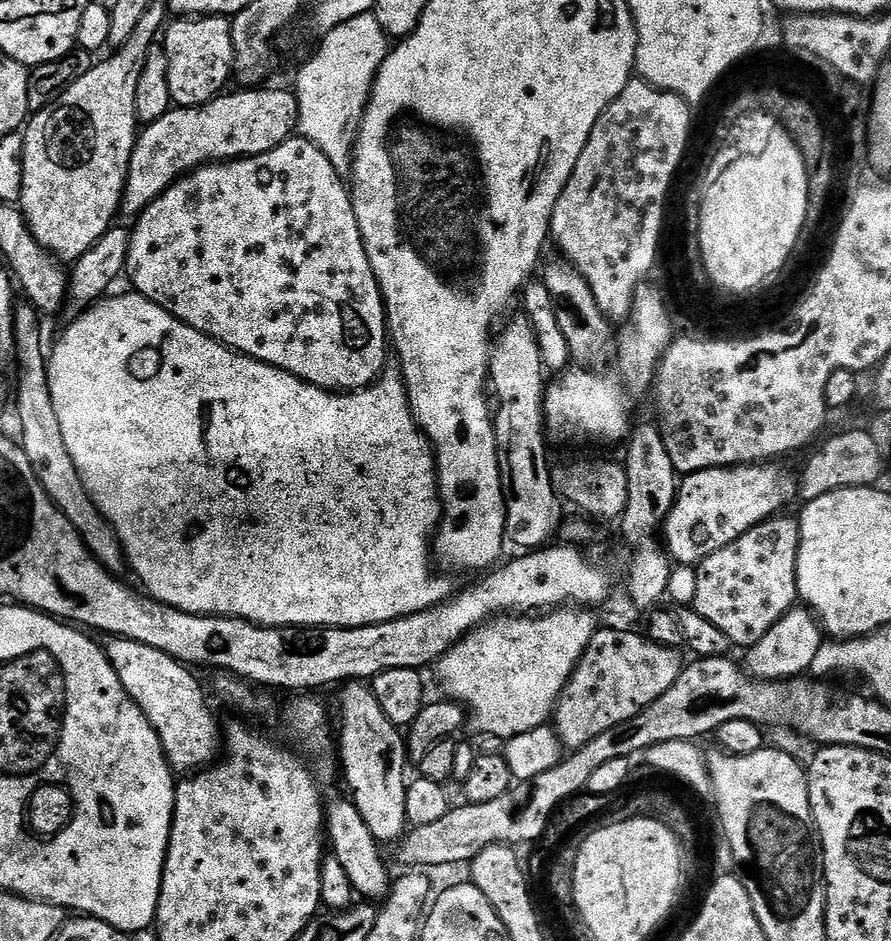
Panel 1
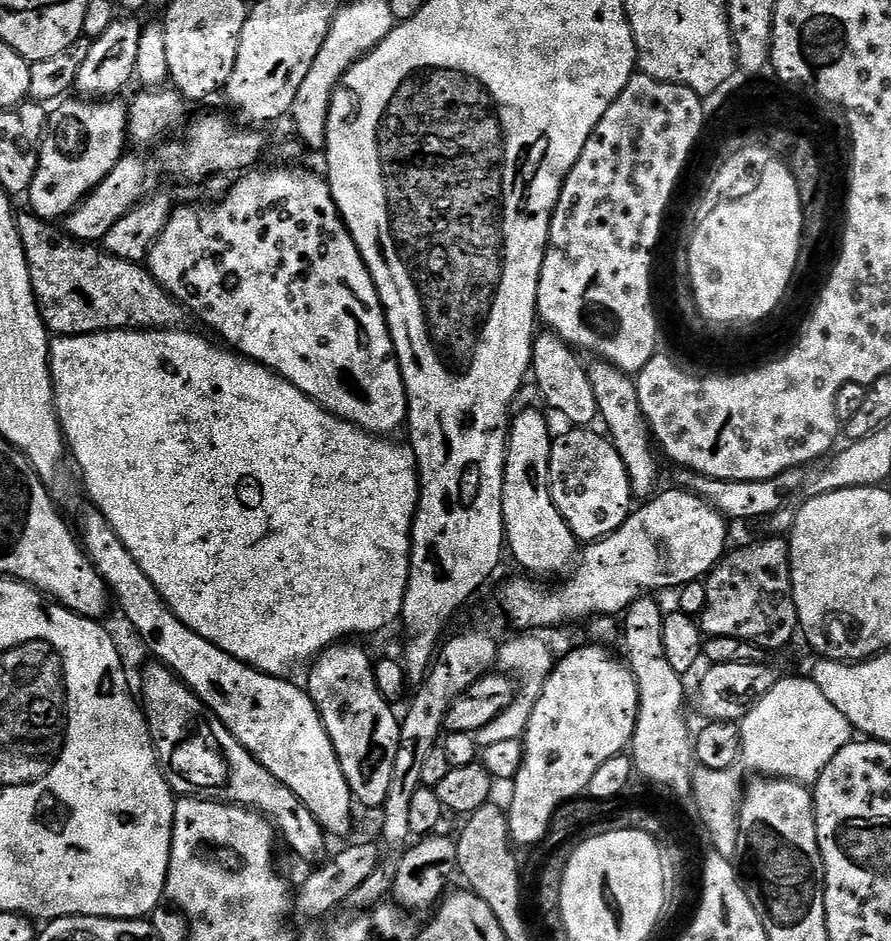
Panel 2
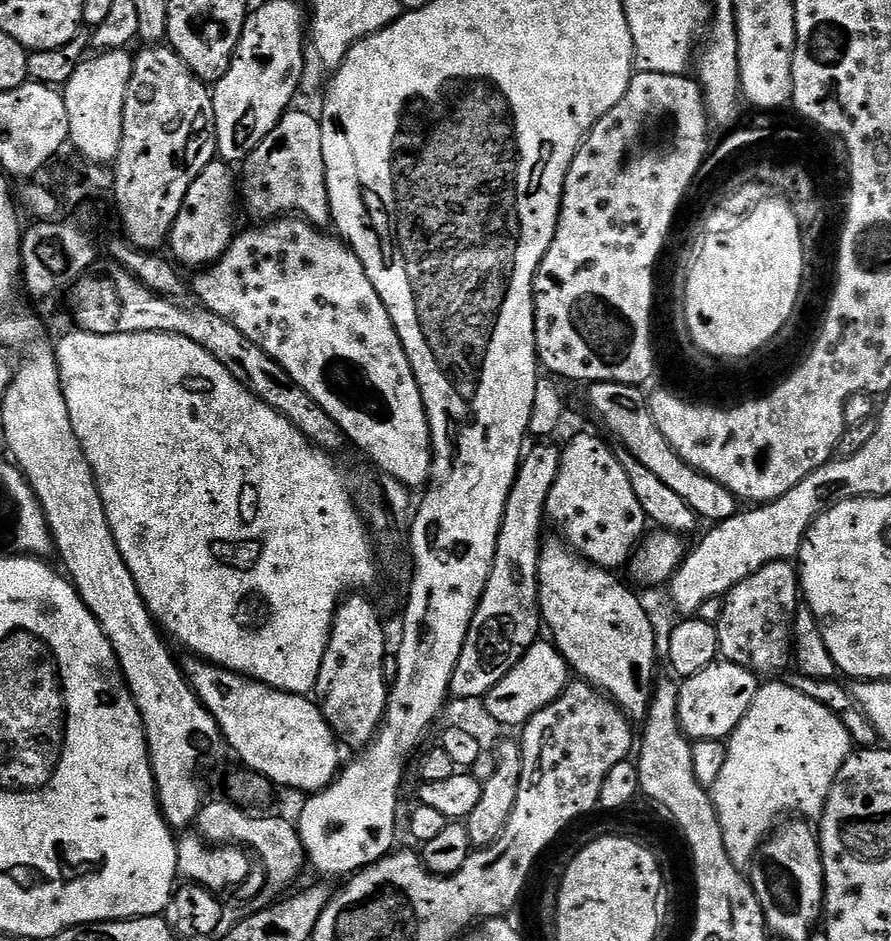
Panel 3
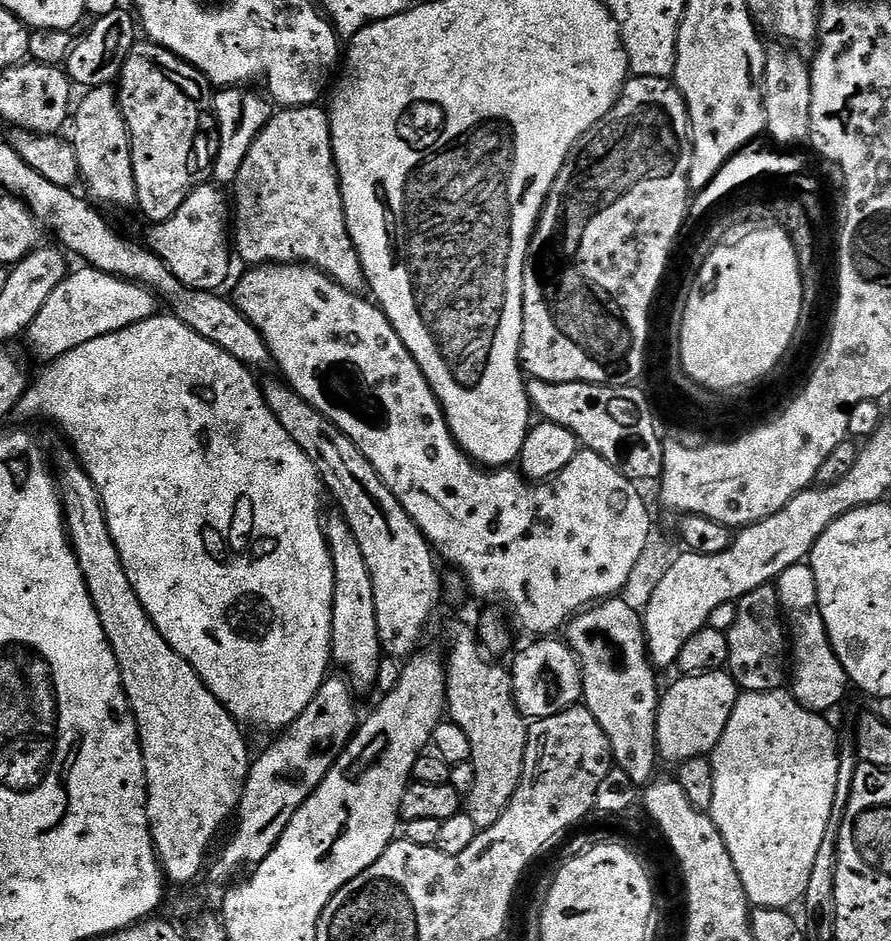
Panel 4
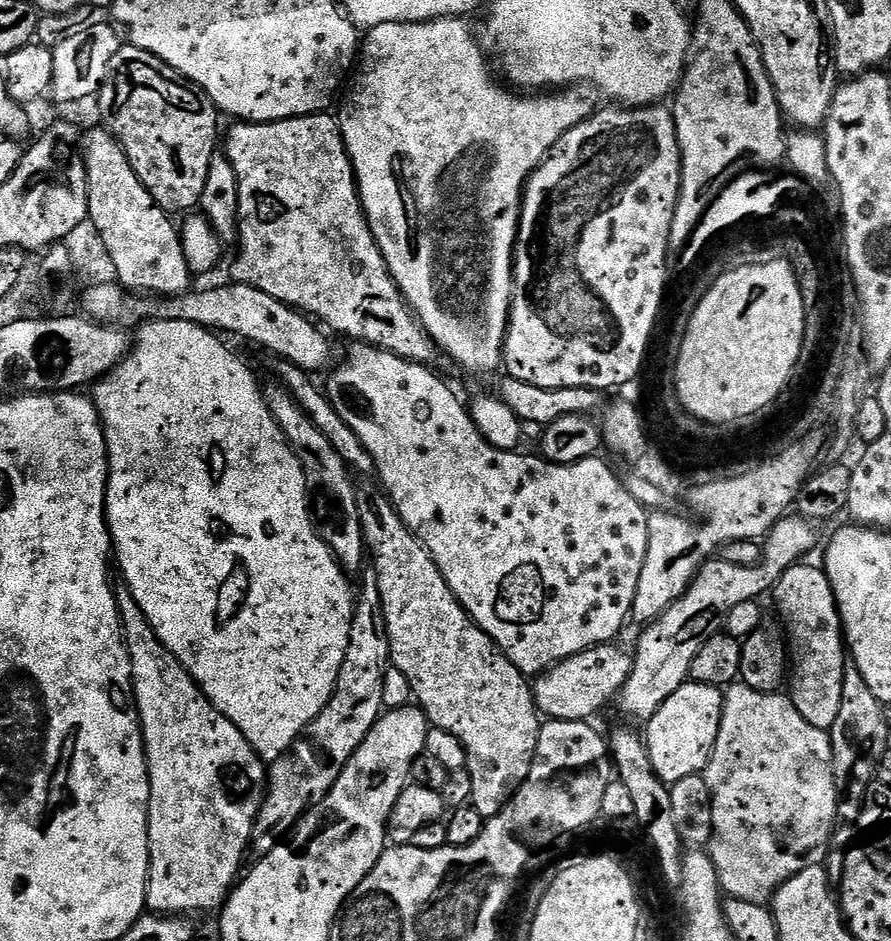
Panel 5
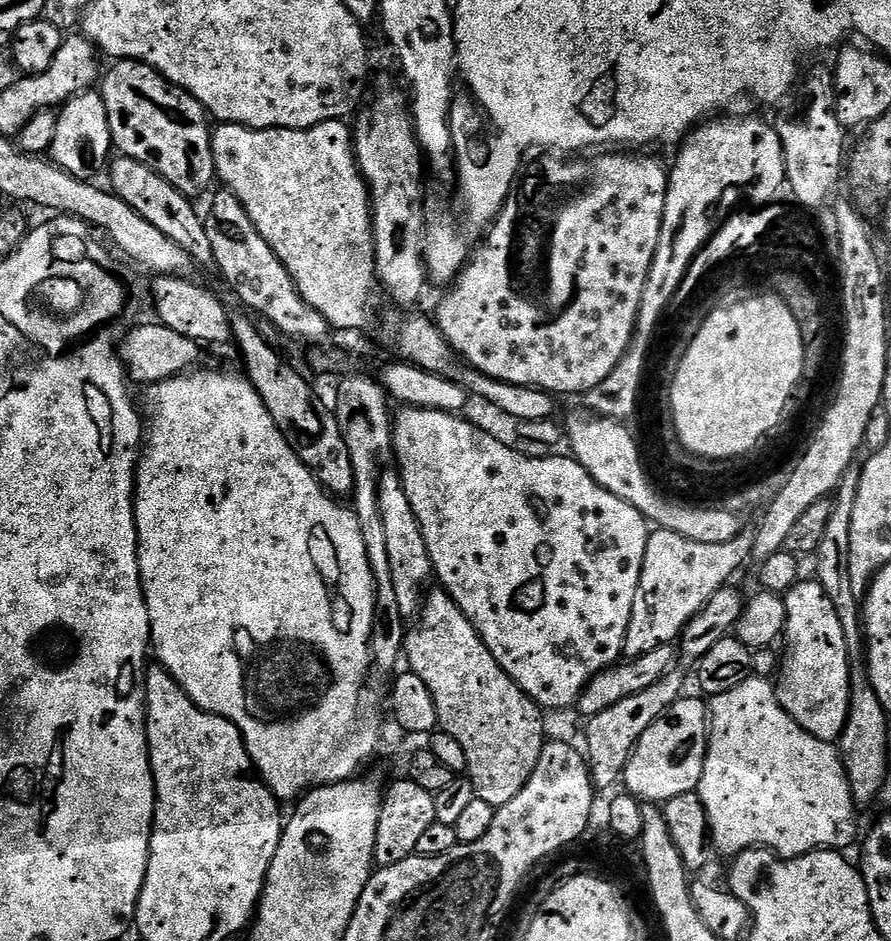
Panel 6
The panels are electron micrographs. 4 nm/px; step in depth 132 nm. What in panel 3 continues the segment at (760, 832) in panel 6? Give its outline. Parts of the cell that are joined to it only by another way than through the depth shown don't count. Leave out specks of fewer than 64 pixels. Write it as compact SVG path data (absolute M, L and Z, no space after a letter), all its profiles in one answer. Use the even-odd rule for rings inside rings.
M787 682L765 683L760 687L748 711L748 717L732 731L726 743L726 766L722 766L718 782L712 784L710 795L718 814L724 845L730 854L730 862L734 862L736 868L744 870L755 856L757 859L764 841L785 814L816 818L823 813L834 778L838 778L838 770L842 770L846 758L854 751L854 745L846 726L842 726L840 717L822 706L822 702L806 698L806 694L794 690Z

